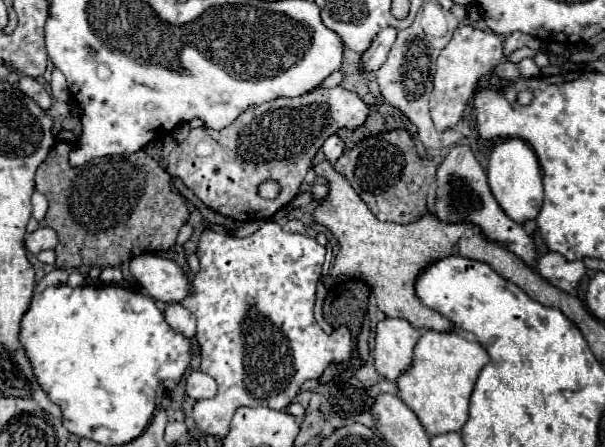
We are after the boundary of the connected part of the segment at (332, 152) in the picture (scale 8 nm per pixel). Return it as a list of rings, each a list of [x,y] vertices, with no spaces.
[[[331,135],[325,143],[323,143],[323,147],[321,147],[321,151],[325,153],[325,157],[327,157],[327,161],[333,165],[339,157],[341,157],[341,153],[343,153],[343,141],[341,141],[341,137],[339,135]]]

